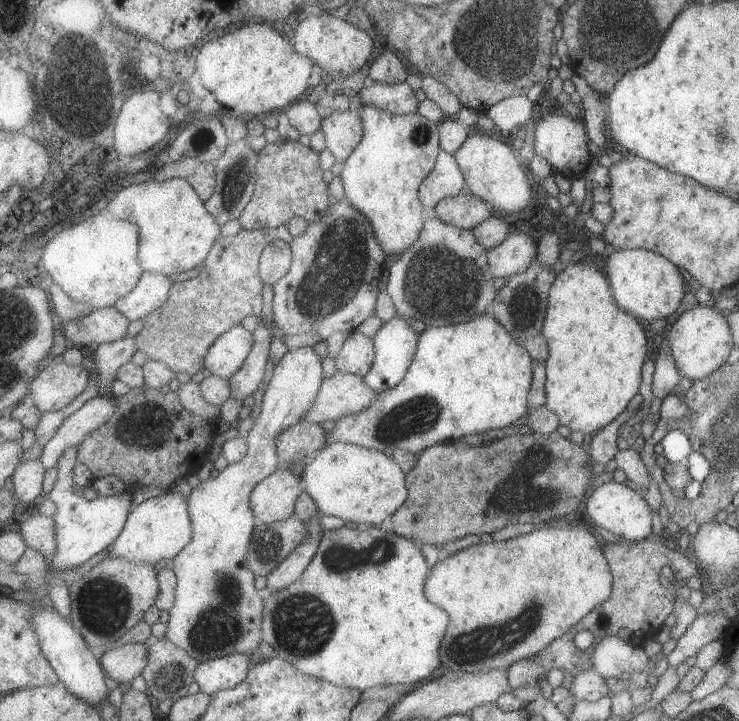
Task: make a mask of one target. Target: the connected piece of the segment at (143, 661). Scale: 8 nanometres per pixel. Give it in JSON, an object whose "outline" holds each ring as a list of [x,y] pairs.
{"outline":[[[152,642],[116,645],[101,658],[101,663],[118,683],[130,684],[146,670],[151,646]]]}

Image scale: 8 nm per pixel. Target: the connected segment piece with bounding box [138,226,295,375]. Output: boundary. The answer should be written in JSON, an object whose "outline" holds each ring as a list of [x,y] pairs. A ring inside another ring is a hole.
{"outline":[[[288,226],[260,228],[254,231],[244,228],[238,235],[223,236],[205,261],[200,276],[189,281],[178,282],[174,286],[169,302],[157,313],[143,319],[146,322],[146,328],[140,332],[138,338],[140,350],[146,353],[148,360],[167,362],[170,368],[180,374],[182,372],[191,375],[198,374],[200,370],[207,368],[207,356],[210,349],[222,335],[237,325],[241,325],[250,316],[259,318],[263,316],[266,284],[261,274],[262,256],[270,244],[284,238],[295,239]]]}

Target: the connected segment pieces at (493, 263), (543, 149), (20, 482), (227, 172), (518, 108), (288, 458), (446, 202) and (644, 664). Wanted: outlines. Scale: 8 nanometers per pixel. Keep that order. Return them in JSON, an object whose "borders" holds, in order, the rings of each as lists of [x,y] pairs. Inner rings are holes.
{"borders":[[[[512,230],[509,236],[495,248],[486,249],[490,274],[494,278],[507,278],[524,272],[539,254],[538,242],[530,234]]],[[[551,114],[542,118],[536,126],[534,136],[534,152],[542,156],[554,169],[568,178],[580,179],[591,164],[592,155],[588,148],[588,132],[583,120],[570,117],[567,114]]],[[[42,458],[35,461],[22,460],[12,478],[18,498],[26,504],[35,504],[46,497],[44,480],[46,480],[46,465]]],[[[249,139],[231,141],[226,154],[216,162],[219,168],[219,183],[214,196],[207,202],[207,207],[222,226],[232,222],[232,220],[240,221],[246,208],[256,196],[261,151],[256,152],[248,144],[247,140]]],[[[526,95],[506,98],[493,105],[485,115],[508,137],[531,119],[534,103]]],[[[302,421],[278,436],[278,454],[287,466],[296,460],[306,460],[327,448],[328,432],[322,424]]],[[[467,189],[458,196],[442,199],[430,213],[446,224],[467,230],[472,230],[474,226],[493,216],[490,205]]],[[[604,636],[592,652],[591,660],[595,669],[604,679],[616,678],[624,672],[644,672],[648,685],[657,686],[659,677],[648,666],[649,658],[640,645],[628,644],[618,636]]]]}

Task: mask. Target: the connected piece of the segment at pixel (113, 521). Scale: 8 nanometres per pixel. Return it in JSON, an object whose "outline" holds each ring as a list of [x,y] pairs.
{"outline":[[[79,446],[70,447],[61,457],[59,479],[50,493],[50,498],[58,506],[58,512],[54,518],[59,532],[59,549],[48,568],[54,572],[61,570],[66,578],[62,580],[53,578],[47,585],[52,587],[50,601],[70,620],[73,618],[71,586],[74,578],[88,567],[90,558],[109,549],[120,538],[134,508],[134,496],[130,492],[111,497],[99,496],[97,499],[88,500],[82,491],[75,487],[74,470],[79,462]]]}

